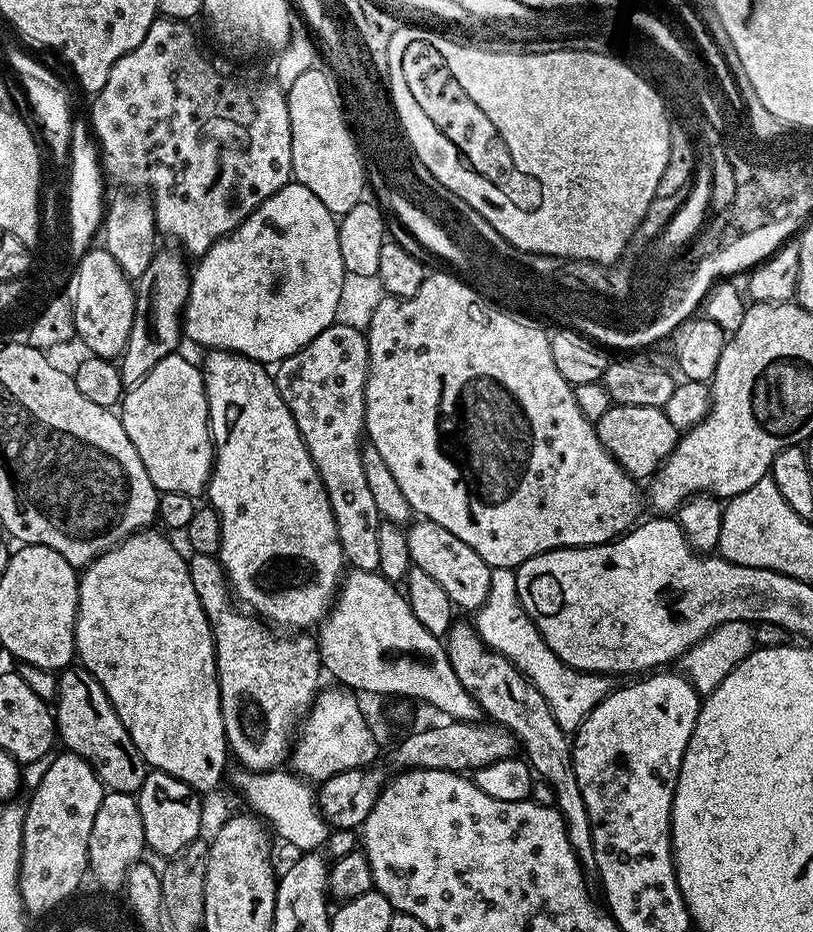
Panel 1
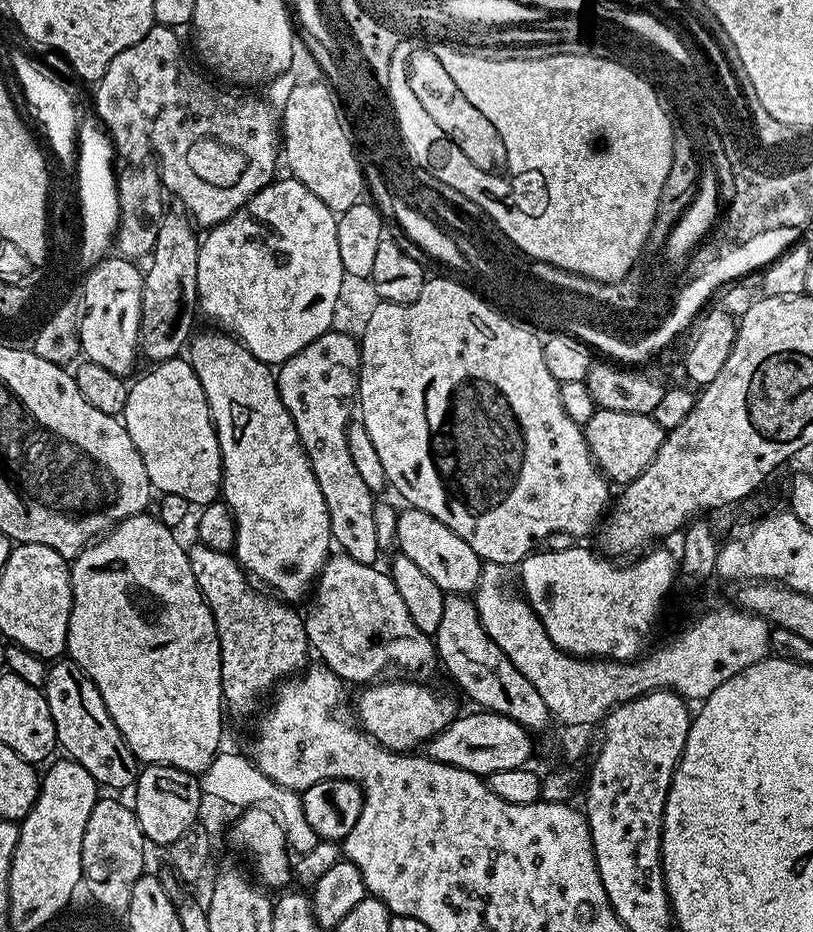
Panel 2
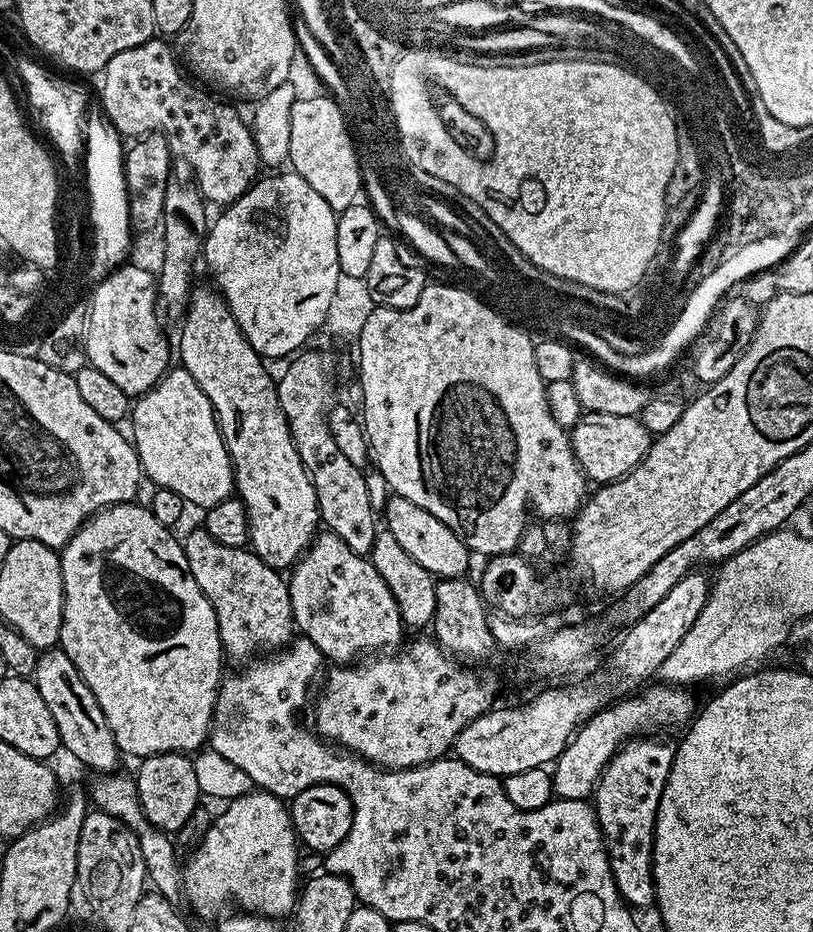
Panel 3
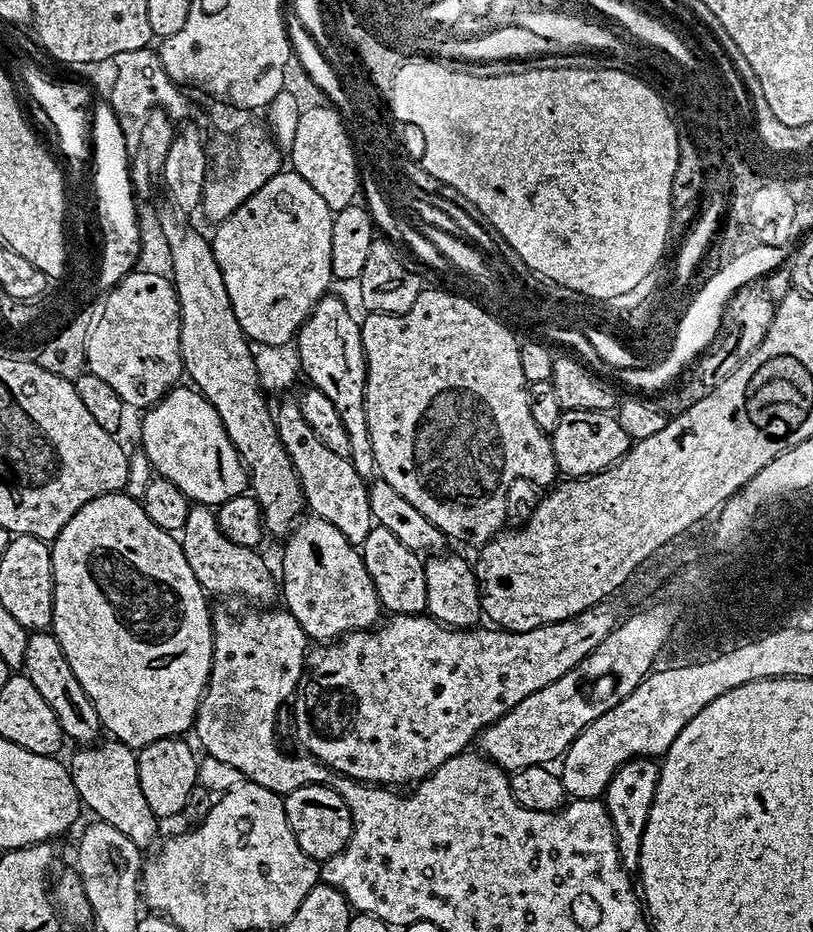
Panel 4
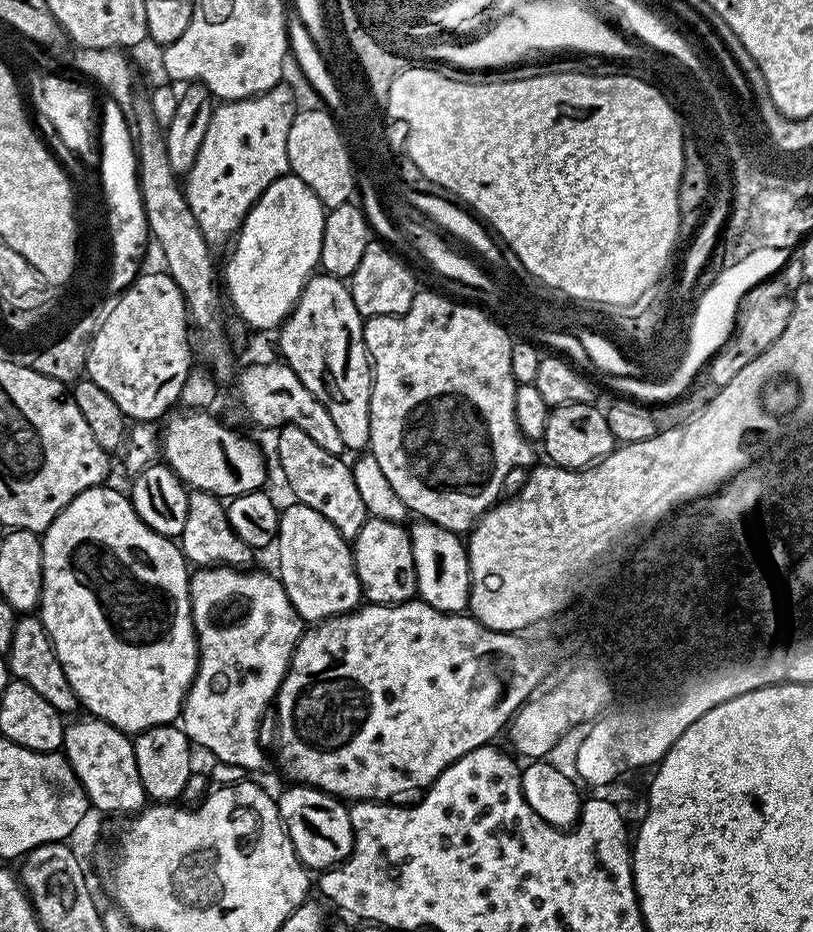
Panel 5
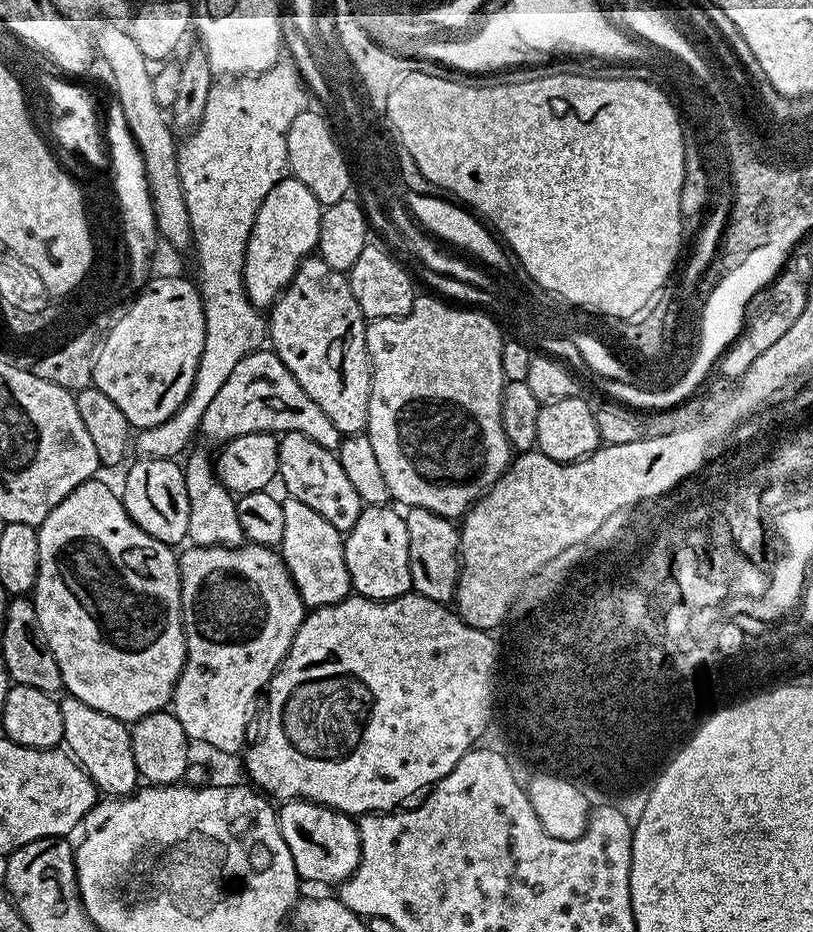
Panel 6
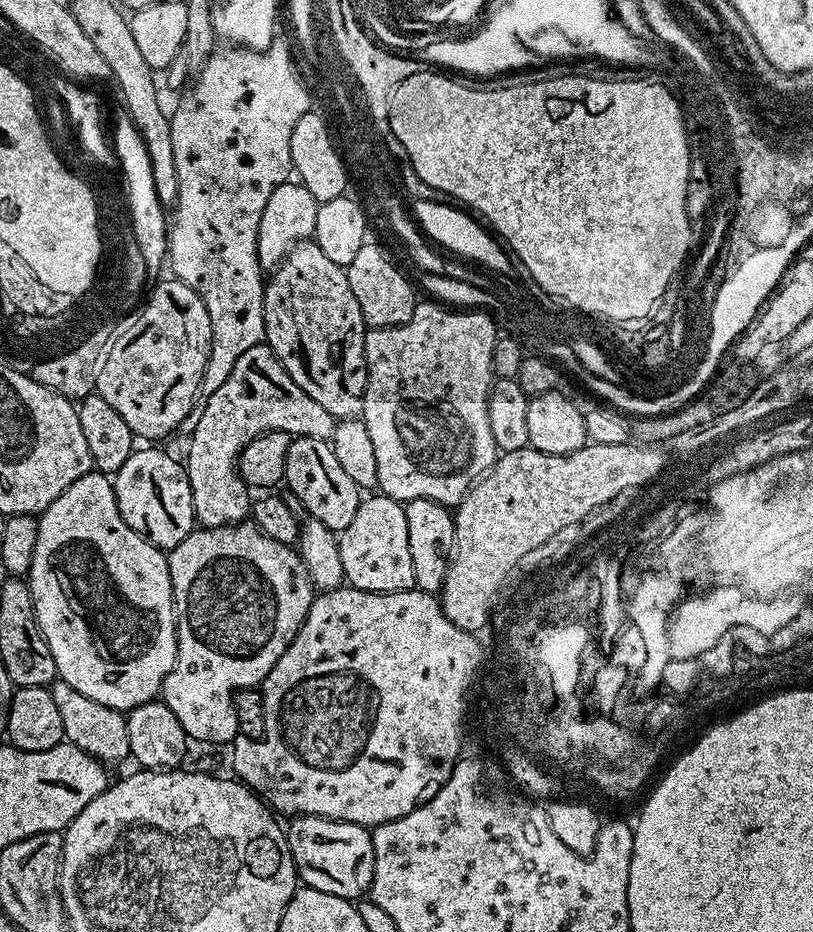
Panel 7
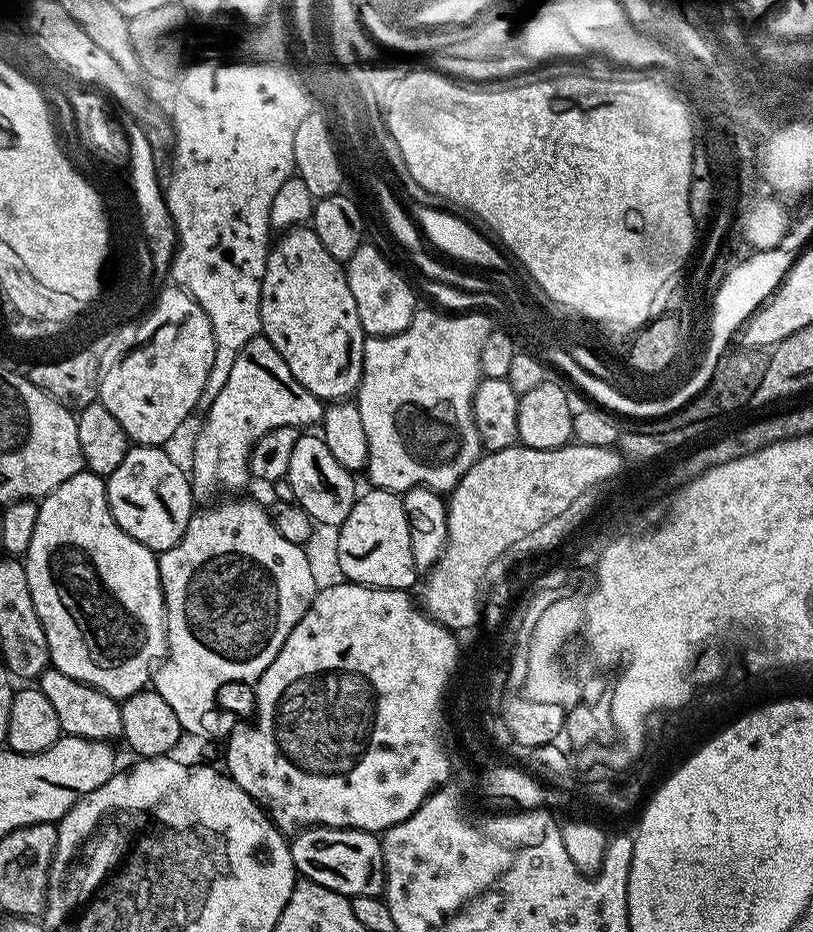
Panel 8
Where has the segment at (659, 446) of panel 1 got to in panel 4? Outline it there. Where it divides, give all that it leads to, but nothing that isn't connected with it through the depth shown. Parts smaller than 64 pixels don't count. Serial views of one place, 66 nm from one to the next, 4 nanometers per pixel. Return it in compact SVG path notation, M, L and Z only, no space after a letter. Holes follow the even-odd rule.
M564 410L550 439L559 471L568 478L583 478L605 472L625 456L630 437L612 412L598 410Z

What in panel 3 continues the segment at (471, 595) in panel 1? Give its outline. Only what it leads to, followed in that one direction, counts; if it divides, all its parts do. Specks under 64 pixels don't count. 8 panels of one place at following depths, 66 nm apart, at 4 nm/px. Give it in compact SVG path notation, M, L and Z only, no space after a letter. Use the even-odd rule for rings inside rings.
M392 494L389 495L386 506L382 513L382 520L386 523L386 531L394 534L394 538L418 566L422 566L427 572L432 573L437 578L460 578L465 575L468 568L470 553L467 546L460 541L458 534L446 526L446 522L438 522L430 510L422 510L414 506L406 498Z

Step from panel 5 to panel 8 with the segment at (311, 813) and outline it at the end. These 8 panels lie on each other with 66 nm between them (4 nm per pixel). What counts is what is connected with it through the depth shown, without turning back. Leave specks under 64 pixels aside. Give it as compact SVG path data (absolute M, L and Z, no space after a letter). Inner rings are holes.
M305 828L290 840L292 861L297 873L305 880L328 886L338 894L380 896L384 891L384 859L380 836L360 832L357 828Z

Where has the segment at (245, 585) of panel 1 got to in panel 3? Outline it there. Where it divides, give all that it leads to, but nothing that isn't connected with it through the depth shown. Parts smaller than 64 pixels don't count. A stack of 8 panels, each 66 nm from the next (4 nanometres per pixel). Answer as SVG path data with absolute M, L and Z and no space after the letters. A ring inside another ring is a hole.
M193 287L191 294L188 296L188 311L184 313L182 323L179 327L180 326L179 363L188 371L190 375L192 375L194 382L198 382L198 386L206 394L206 398L212 403L212 408L216 412L216 425L220 427L220 433L224 439L224 445L226 446L226 450L232 459L232 473L236 479L234 492L240 501L246 506L246 514L248 515L248 538L250 541L251 551L255 552L258 558L262 558L262 562L266 562L274 569L291 569L293 565L295 565L296 561L308 551L308 546L317 535L322 521L320 519L320 511L318 510L318 498L314 494L312 480L308 477L306 466L302 466L302 458L298 458L298 450L294 446L294 438L290 434L290 426L286 422L286 414L282 414L282 406L278 402L276 380L274 379L274 376L271 376L271 374L268 373L268 368L264 365L267 363L265 363L262 357L257 354L254 350L254 346L250 346L250 342L246 338L246 334L242 334L242 330L238 326L238 322L230 310L230 306L226 303L226 301L224 301L223 296L220 295L219 291L217 291L215 287Z

